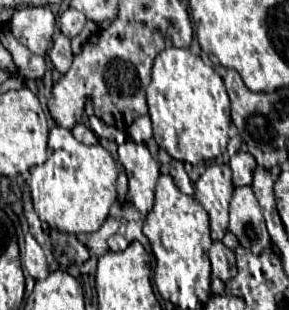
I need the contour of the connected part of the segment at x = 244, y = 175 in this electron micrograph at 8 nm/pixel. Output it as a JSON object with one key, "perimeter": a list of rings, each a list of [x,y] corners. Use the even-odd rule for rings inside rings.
{"perimeter":[[[237,152],[231,156],[231,170],[233,170],[233,186],[249,186],[255,168],[255,158],[249,152]]]}

